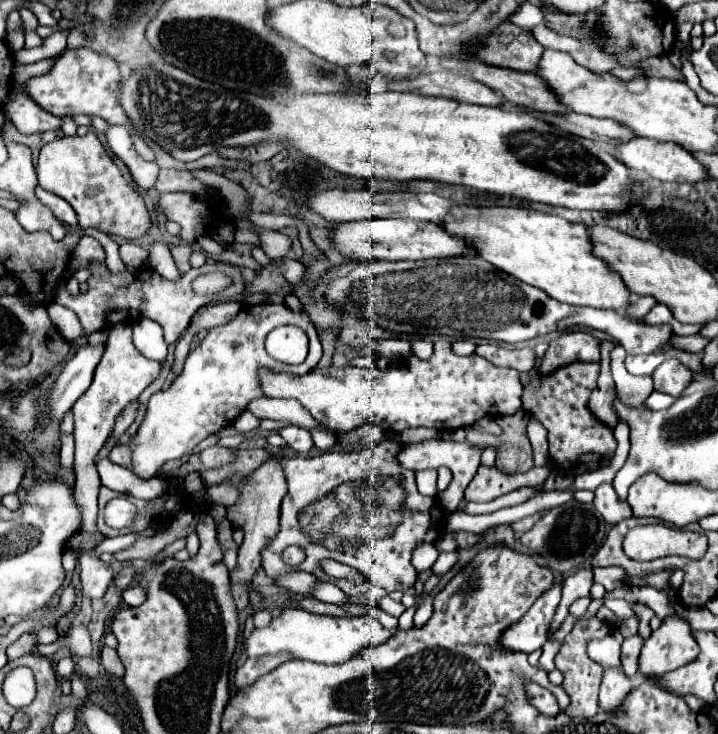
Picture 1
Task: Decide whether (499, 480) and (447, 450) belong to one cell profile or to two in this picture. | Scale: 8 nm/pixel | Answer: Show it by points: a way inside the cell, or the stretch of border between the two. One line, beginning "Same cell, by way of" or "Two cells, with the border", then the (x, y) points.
Two cells, with the border (465, 502), (465, 489), (471, 482), (471, 479), (473, 479), (480, 464)

